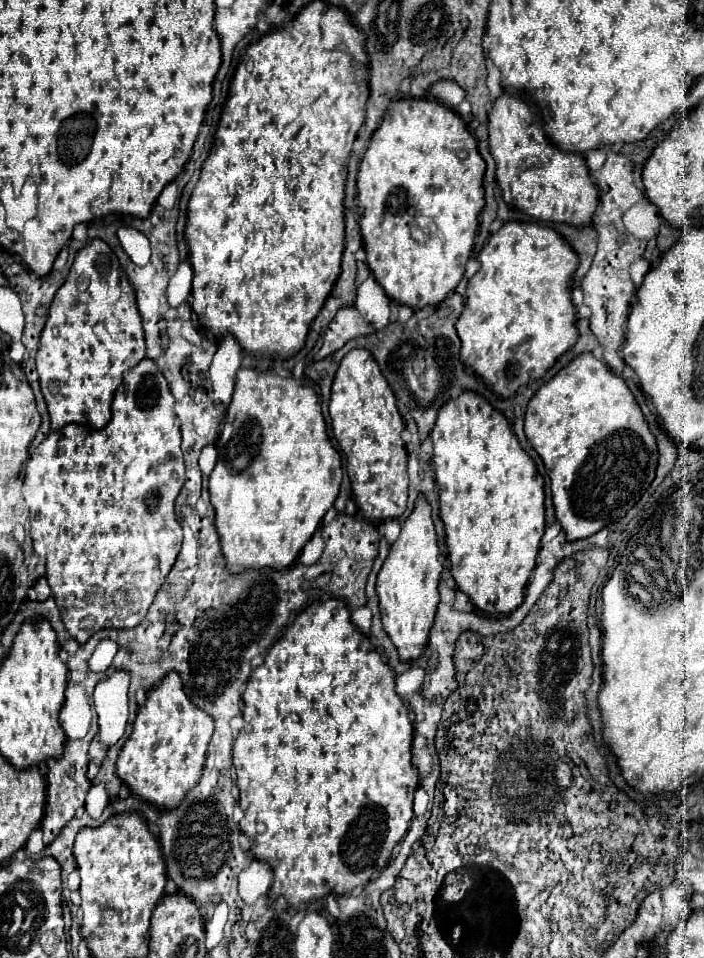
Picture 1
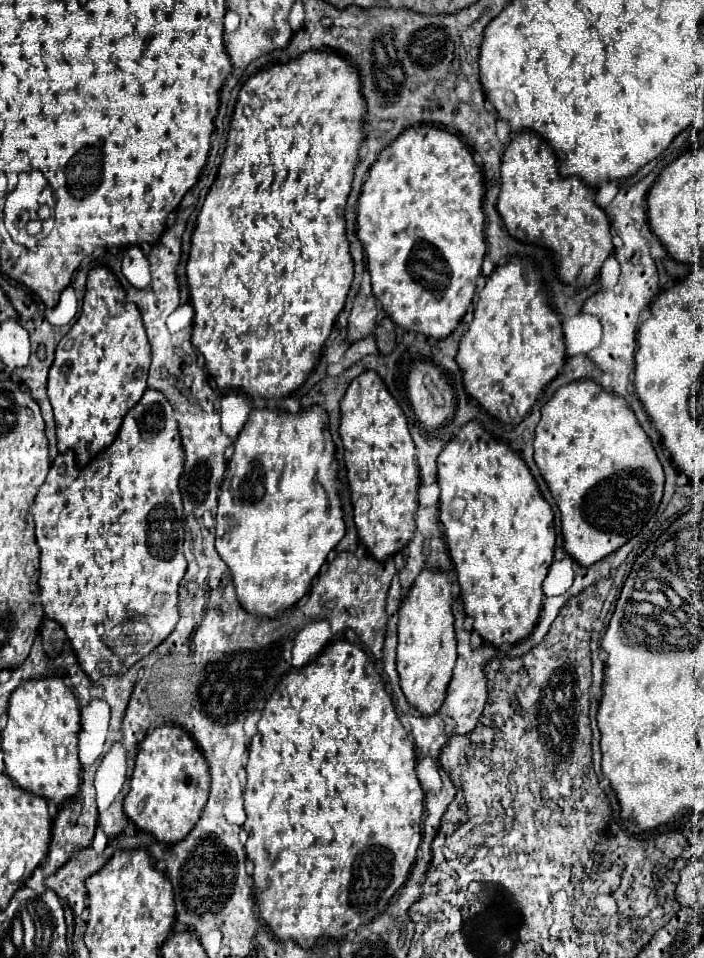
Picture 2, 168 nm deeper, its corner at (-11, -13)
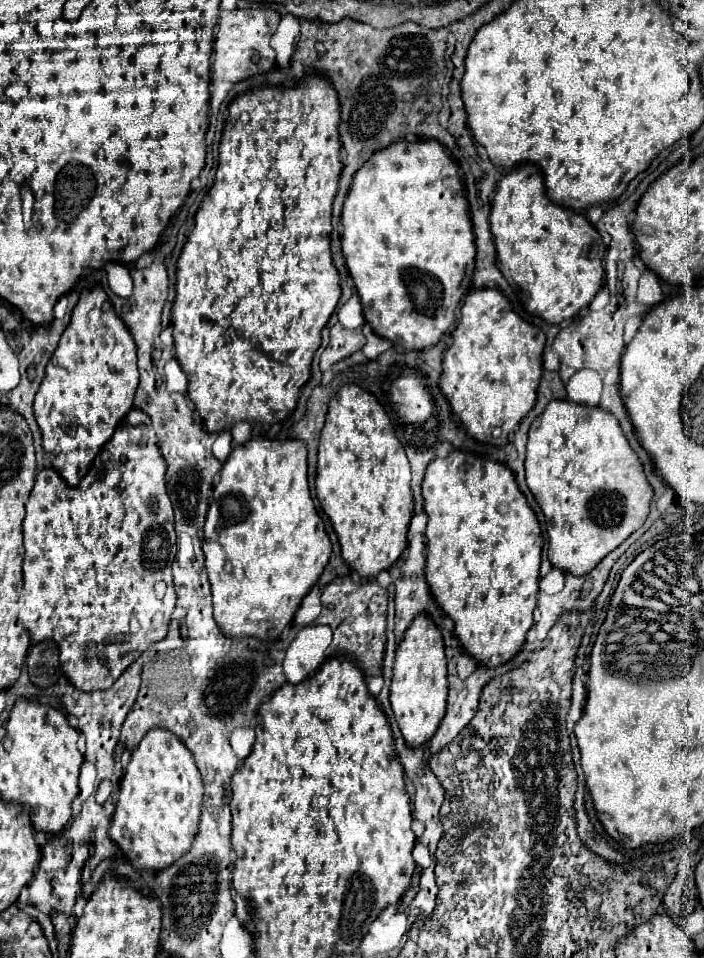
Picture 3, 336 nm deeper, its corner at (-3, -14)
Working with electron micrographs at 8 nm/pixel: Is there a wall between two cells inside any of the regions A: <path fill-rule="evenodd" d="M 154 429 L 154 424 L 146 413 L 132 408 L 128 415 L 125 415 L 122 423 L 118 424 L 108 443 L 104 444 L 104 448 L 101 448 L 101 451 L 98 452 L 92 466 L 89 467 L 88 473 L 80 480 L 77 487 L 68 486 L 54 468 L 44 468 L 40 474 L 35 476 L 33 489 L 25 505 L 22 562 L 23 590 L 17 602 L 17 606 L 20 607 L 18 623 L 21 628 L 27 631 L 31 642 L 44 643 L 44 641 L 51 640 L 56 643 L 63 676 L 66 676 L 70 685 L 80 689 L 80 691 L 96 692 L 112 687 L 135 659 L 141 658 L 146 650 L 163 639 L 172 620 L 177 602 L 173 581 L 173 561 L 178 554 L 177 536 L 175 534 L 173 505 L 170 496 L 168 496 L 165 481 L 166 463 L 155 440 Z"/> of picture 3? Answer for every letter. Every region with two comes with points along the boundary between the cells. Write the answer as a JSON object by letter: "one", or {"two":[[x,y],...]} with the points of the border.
{"A":"one"}

